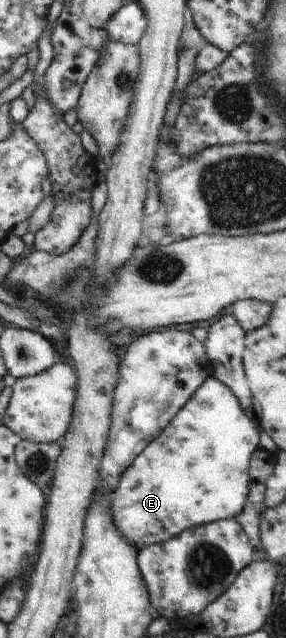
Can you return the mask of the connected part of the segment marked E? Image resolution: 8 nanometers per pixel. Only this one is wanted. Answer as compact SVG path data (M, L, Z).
M211 375L192 395L192 398L186 405L176 413L176 416L169 422L158 437L132 461L132 464L119 477L118 486L112 491L111 495L111 515L114 519L115 527L127 538L130 544L134 543L137 548L140 548L141 546L146 547L154 543L166 542L192 527L207 525L208 523L221 520L235 519L243 511L250 492L250 459L254 451L260 448L259 438L261 432L258 422L249 419L243 411L244 409L239 405L238 399L232 394L232 391Z

